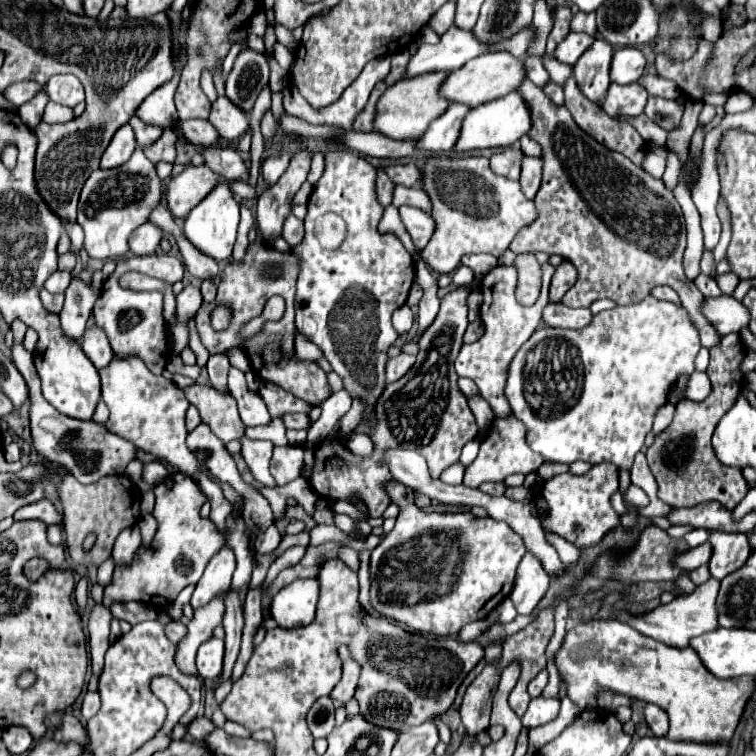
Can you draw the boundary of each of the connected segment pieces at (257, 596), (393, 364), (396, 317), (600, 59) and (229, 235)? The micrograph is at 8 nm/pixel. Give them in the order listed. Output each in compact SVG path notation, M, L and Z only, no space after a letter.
M261 587L259 589L249 589L247 593L247 601L245 601L245 627L243 627L243 641L241 641L241 651L239 657L235 661L235 669L233 675L241 675L241 671L245 669L251 653L253 653L253 637L263 621L263 613L261 613Z
M401 353L399 357L393 357L387 361L387 367L385 367L385 379L387 383L393 383L397 379L401 379L415 363L415 357L413 355L405 355Z
M403 305L401 309L397 309L393 313L393 327L399 331L399 333L407 333L413 325L413 313L409 309L409 305Z
M595 39L595 43L573 65L573 75L577 79L581 93L593 103L603 101L609 89L611 57L613 57L611 45L607 41Z
M219 181L213 191L187 215L185 235L187 239L203 253L217 261L227 261L231 257L239 225L239 203L233 199L233 193L225 181Z

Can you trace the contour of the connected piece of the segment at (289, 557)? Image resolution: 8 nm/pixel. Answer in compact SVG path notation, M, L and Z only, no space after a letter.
M293 546L284 552L279 558L277 558L268 570L262 591L264 592L267 589L280 571L297 564L302 559L305 551L306 547Z

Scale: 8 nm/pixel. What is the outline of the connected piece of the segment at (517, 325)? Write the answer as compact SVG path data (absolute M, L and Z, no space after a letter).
M497 265L493 267L479 283L479 289L483 293L483 305L481 305L481 321L485 325L485 333L479 341L471 345L463 345L459 351L459 357L455 361L455 369L459 377L469 377L477 383L481 395L487 399L491 409L495 411L495 417L509 417L509 401L505 397L505 381L507 381L507 369L509 361L515 357L517 349L533 335L533 331L541 323L543 307L549 303L549 283L555 273L553 265L543 265L543 289L539 295L539 301L533 307L517 305L515 299L515 281L517 281L517 269L511 265Z

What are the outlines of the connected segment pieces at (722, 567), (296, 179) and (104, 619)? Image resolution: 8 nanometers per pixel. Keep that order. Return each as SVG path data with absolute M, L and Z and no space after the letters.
M711 531L709 543L713 545L713 557L710 558L708 565L709 571L711 577L719 581L729 573L737 571L739 567L743 567L751 555L751 547L743 533Z
M301 149L293 155L287 171L279 177L275 185L263 191L257 201L257 227L261 229L263 237L269 241L271 237L281 233L283 221L291 211L291 201L297 189L305 183L307 173L311 169L311 157L307 149Z
M95 603L89 615L89 647L91 647L92 673L100 675L104 666L105 651L109 649L109 623L113 615L103 603Z

